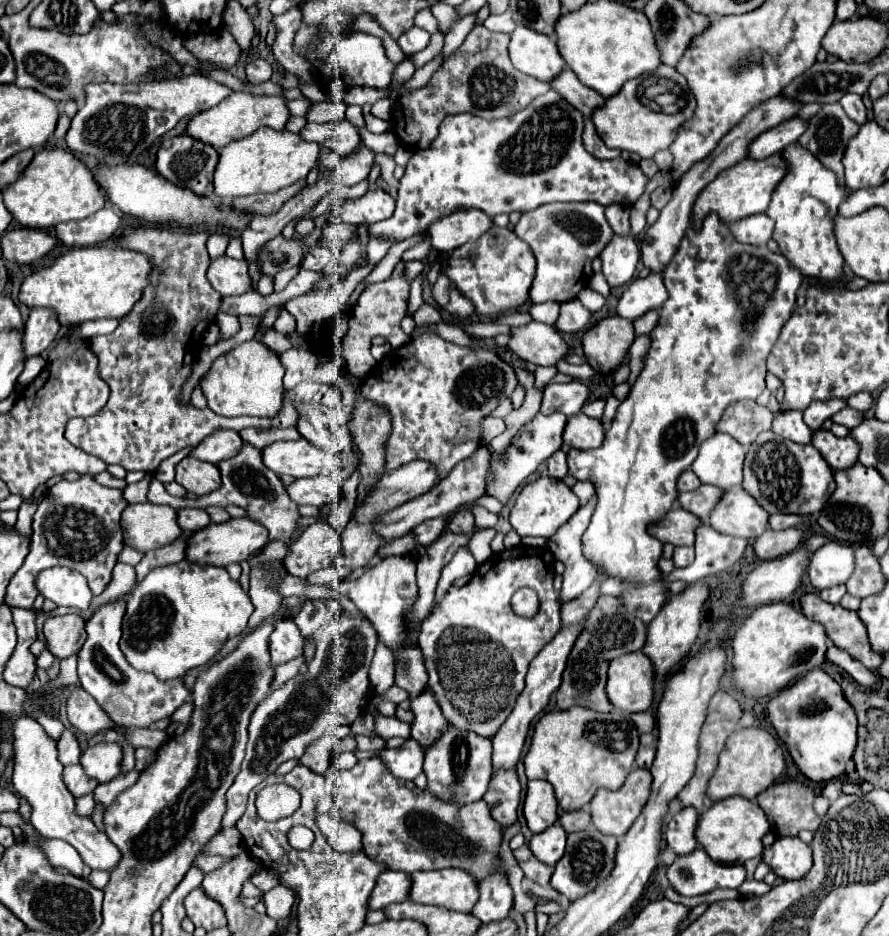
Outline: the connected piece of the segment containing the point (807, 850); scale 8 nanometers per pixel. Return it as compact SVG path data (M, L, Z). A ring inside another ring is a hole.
M780 836L764 850L762 860L782 880L800 880L812 868L812 848L796 836Z

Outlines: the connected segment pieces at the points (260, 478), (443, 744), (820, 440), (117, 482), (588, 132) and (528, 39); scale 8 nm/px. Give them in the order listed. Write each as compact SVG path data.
M244 442L242 448L238 450L236 456L224 460L224 462L218 462L218 468L220 468L220 474L222 474L222 488L208 494L208 496L201 496L197 499L174 497L168 494L163 486L163 483L157 479L153 479L149 485L147 499L149 502L158 505L169 505L175 510L183 508L206 508L208 506L240 506L240 508L246 508L248 510L248 516L256 522L262 522L268 532L270 532L270 540L274 538L280 538L284 540L288 546L290 546L290 538L292 538L292 532L296 530L298 526L298 506L288 498L286 494L286 488L284 484L280 482L280 478L264 466L262 462L262 452L258 448L254 448L252 444Z
M446 722L444 734L426 750L424 772L428 774L428 790L450 802L468 804L480 800L488 790L492 770L492 736L484 738L472 730L460 730L452 722Z
M818 430L818 432L814 432L812 444L820 450L822 458L834 470L852 468L858 460L860 446L856 446L856 442L852 442L852 438L848 438L848 436L846 438L836 438L832 432Z
M107 470L99 474L96 474L94 476L94 479L99 484L102 484L104 486L108 486L111 488L120 489L120 490L123 490L127 485L124 479L114 478L114 476L112 476Z
M586 118L586 126L584 126L584 134L582 134L582 140L584 140L584 148L596 156L596 158L616 158L620 156L618 150L610 150L602 138L596 134L596 128L594 128L594 122L590 118Z
M516 26L512 32L510 58L520 72L548 84L566 68L554 38L528 30L526 26Z

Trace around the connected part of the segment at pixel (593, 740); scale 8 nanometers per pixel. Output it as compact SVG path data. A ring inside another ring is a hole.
M578 706L544 714L534 726L528 750L528 780L546 780L554 786L564 812L574 812L590 804L598 788L618 790L634 770L640 732L628 712L592 712Z

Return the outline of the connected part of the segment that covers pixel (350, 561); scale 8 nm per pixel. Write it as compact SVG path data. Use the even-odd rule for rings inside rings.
M356 522L346 526L346 530L340 535L342 541L340 564L342 566L350 566L350 570L358 570L370 564L370 556L374 556L376 548L380 546L380 538L372 538L372 534L368 534L372 526L374 522L368 522L368 526L356 526Z

